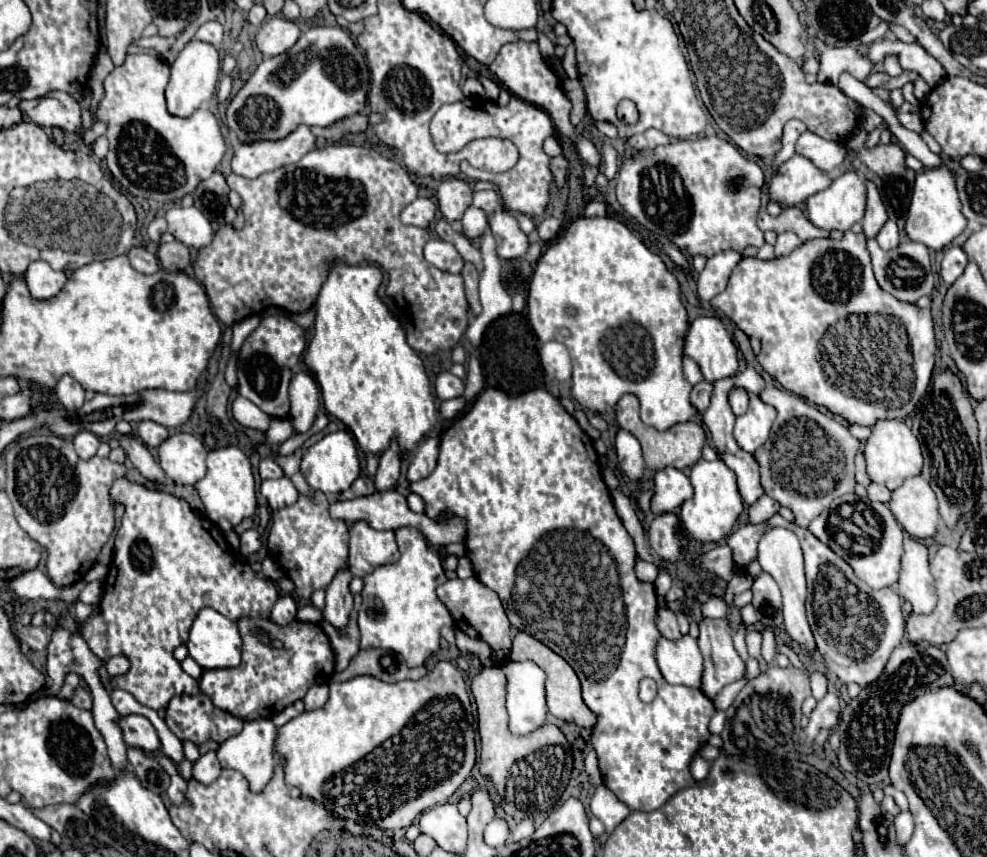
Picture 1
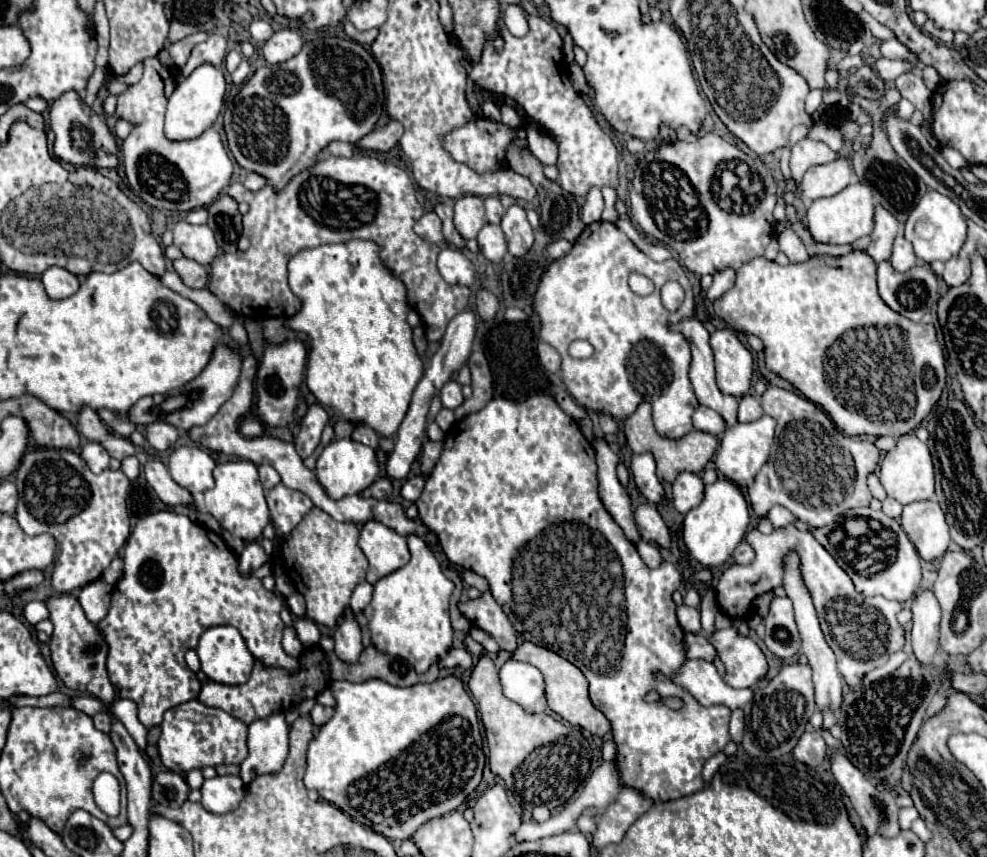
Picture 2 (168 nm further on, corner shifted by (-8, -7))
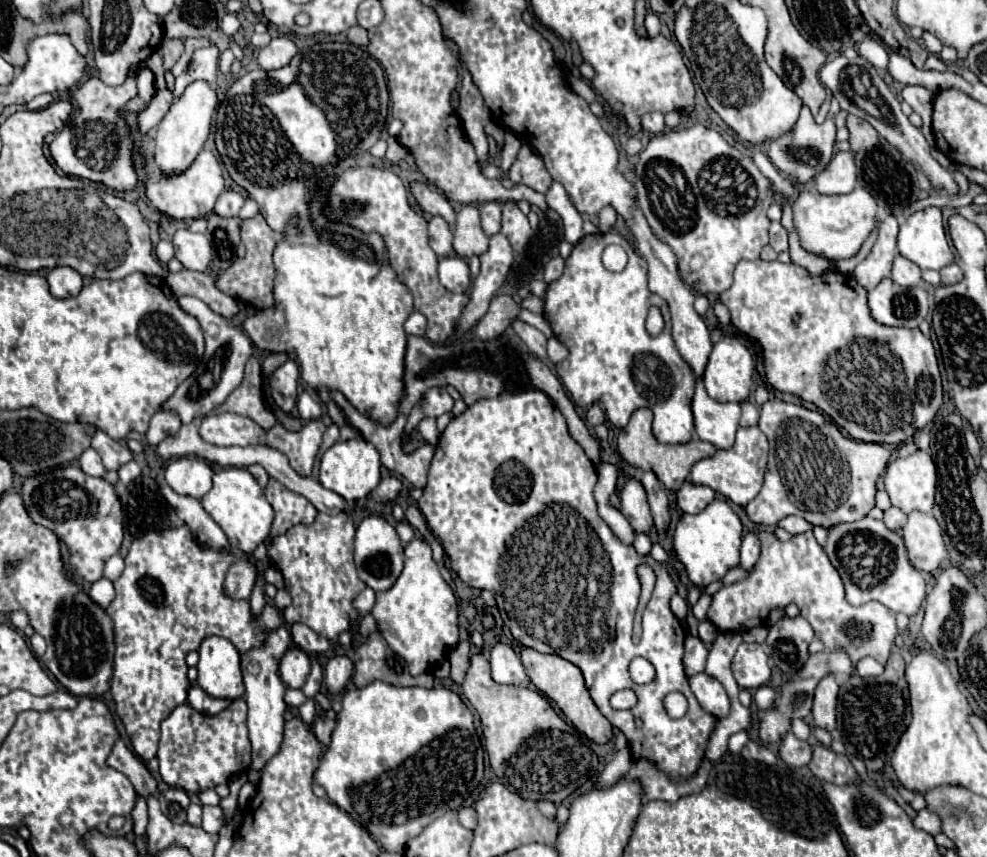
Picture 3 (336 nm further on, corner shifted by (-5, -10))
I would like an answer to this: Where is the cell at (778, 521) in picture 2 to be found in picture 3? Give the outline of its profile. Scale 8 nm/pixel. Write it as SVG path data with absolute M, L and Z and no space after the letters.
M797 516L783 518L777 526L779 528L785 528L789 534L801 534L801 532L807 532L807 530L813 528L809 522L805 522L805 518L797 518Z

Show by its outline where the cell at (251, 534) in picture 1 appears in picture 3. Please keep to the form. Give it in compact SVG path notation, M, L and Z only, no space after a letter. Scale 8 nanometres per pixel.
M241 556L241 558L237 558L237 562L227 572L225 592L231 598L237 598L237 600L249 598L251 590L253 590L253 584L255 584L255 578L257 578L255 562L247 556Z

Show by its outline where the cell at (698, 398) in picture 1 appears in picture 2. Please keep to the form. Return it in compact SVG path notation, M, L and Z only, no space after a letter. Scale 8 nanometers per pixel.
M700 405L700 407L696 409L692 421L694 421L694 429L706 431L706 433L716 435L716 437L720 437L720 435L726 431L724 419L722 419L716 411L712 411L710 407L706 407L706 405Z

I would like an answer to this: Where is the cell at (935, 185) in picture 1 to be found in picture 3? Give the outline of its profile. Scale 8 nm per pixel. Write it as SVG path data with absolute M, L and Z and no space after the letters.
M927 206L911 214L899 228L897 246L921 270L941 270L955 258L947 242L941 208L937 206Z

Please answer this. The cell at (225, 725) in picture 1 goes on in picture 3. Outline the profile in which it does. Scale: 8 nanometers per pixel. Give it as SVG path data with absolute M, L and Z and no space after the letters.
M243 698L219 712L217 716L205 716L193 710L189 704L181 704L175 710L185 710L185 716L169 714L161 722L159 740L159 774L169 786L183 788L187 792L199 792L199 788L215 788L217 784L229 782L233 776L249 770L251 746L247 738L247 704Z

